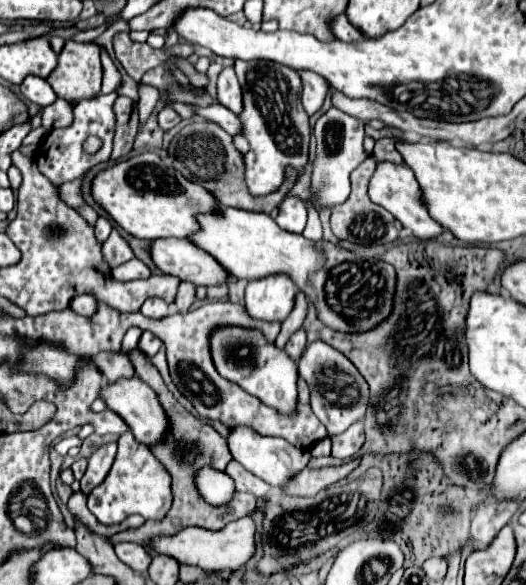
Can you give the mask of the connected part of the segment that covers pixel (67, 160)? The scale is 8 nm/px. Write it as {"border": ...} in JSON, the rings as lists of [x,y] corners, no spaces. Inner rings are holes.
{"border":[[[100,93],[94,99],[82,99],[82,103],[78,103],[74,107],[74,121],[68,127],[62,127],[62,137],[54,137],[60,131],[52,131],[52,141],[44,141],[44,145],[40,147],[40,151],[36,153],[36,165],[40,169],[42,175],[46,175],[54,185],[62,185],[68,183],[72,179],[82,177],[84,173],[88,173],[94,165],[104,163],[110,159],[112,153],[112,139],[114,139],[114,101],[118,99],[118,93]],[[94,135],[102,141],[102,147],[96,153],[86,153],[84,151],[84,141]]]}

